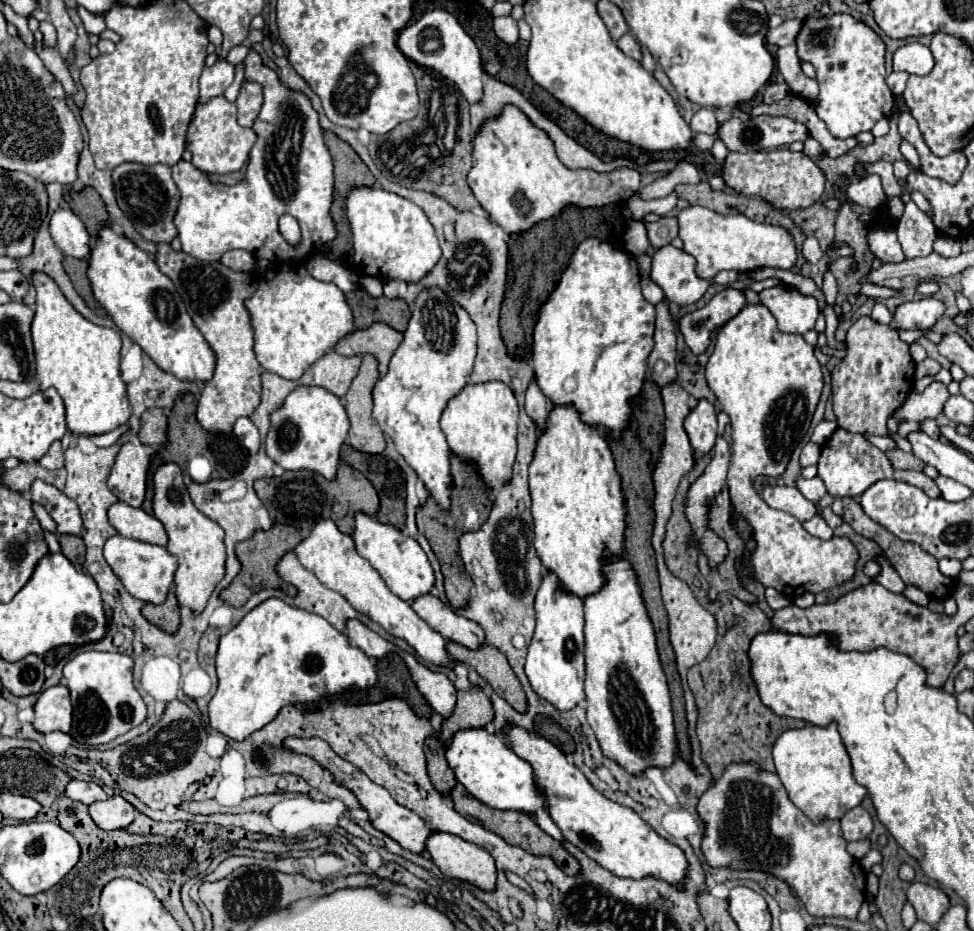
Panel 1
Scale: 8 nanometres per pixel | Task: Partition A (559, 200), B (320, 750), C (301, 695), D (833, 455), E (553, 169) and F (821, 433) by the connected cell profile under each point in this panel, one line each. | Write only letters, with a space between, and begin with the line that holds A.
A E
B
C
D
F

